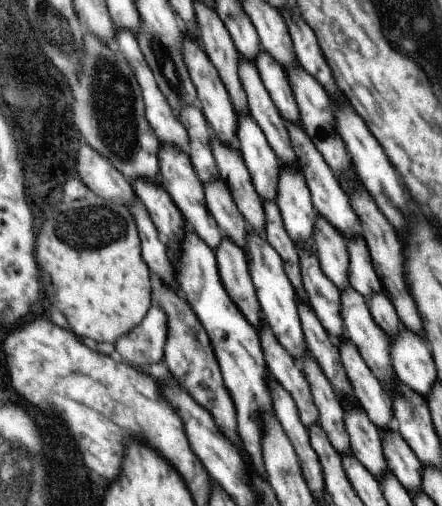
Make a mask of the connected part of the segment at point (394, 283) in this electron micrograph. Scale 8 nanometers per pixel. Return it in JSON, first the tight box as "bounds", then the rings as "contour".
{"bounds":[338,168,422,334],"contour":[[[348,168],[348,176],[346,178],[338,178],[341,186],[346,186],[346,194],[350,194],[350,202],[354,202],[354,210],[356,212],[357,218],[360,222],[360,232],[361,236],[364,236],[367,249],[369,254],[372,256],[373,266],[376,268],[376,273],[378,278],[382,282],[382,290],[390,298],[393,306],[396,308],[398,306],[397,314],[401,319],[401,326],[409,328],[412,332],[418,334],[422,330],[422,324],[420,324],[420,318],[418,318],[418,312],[416,312],[416,306],[408,294],[408,288],[402,280],[402,250],[400,250],[400,242],[392,230],[392,226],[386,222],[386,218],[380,214],[380,210],[376,208],[374,200],[368,196],[368,192],[362,188],[356,172],[352,168]]]}

